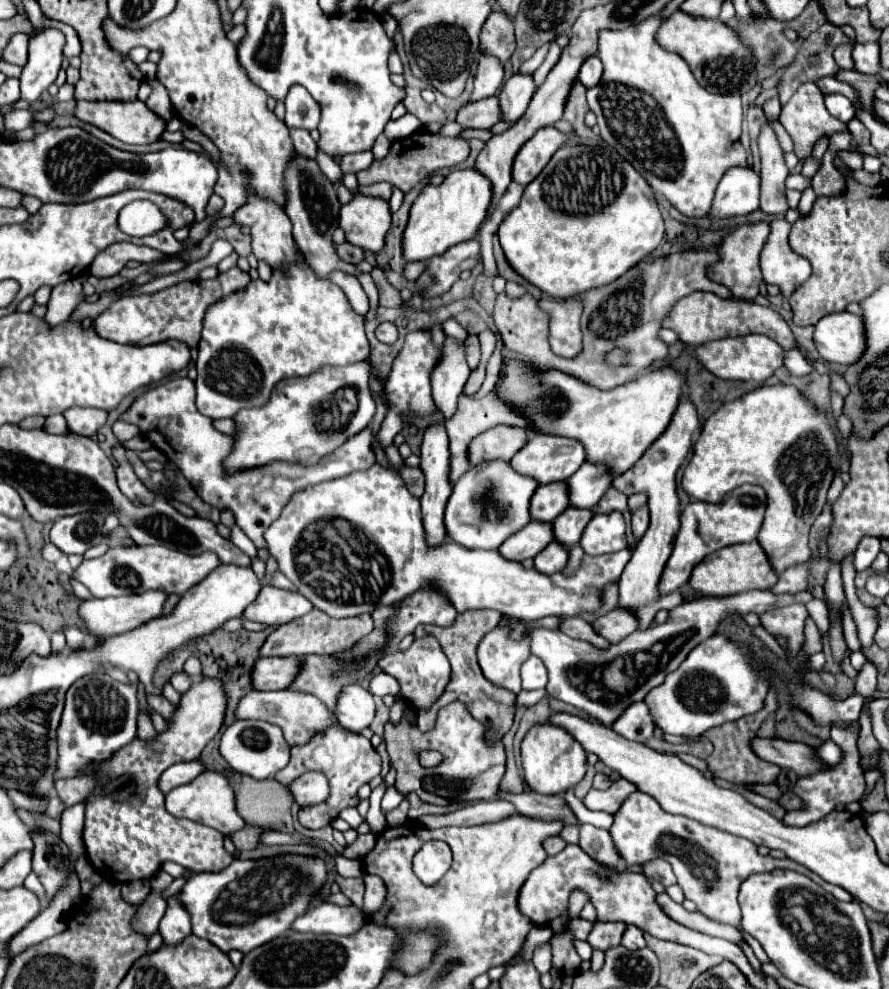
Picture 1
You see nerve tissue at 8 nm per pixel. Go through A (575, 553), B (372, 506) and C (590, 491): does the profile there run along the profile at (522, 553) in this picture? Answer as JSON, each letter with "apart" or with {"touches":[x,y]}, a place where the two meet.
{"A":"apart","B":{"touches":[507,559]},"C":"apart"}

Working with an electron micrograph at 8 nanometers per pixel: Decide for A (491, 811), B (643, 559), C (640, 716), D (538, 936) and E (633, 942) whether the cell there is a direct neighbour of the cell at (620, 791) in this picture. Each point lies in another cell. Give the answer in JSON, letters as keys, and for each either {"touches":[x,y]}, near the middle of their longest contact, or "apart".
{"A":"apart","B":"apart","C":"apart","D":"apart","E":"apart"}

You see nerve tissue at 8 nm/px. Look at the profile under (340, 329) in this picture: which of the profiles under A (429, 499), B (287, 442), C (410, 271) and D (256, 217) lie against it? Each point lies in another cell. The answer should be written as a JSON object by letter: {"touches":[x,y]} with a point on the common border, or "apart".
{"A":"apart","B":{"touches":[299,376]},"C":"apart","D":{"touches":[288,264]}}

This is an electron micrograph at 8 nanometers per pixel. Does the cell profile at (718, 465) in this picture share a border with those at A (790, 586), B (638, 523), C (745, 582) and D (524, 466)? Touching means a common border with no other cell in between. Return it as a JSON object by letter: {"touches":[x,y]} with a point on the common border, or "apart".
{"A":{"touches":[791,566]},"B":"apart","C":{"touches":[767,557]},"D":"apart"}

